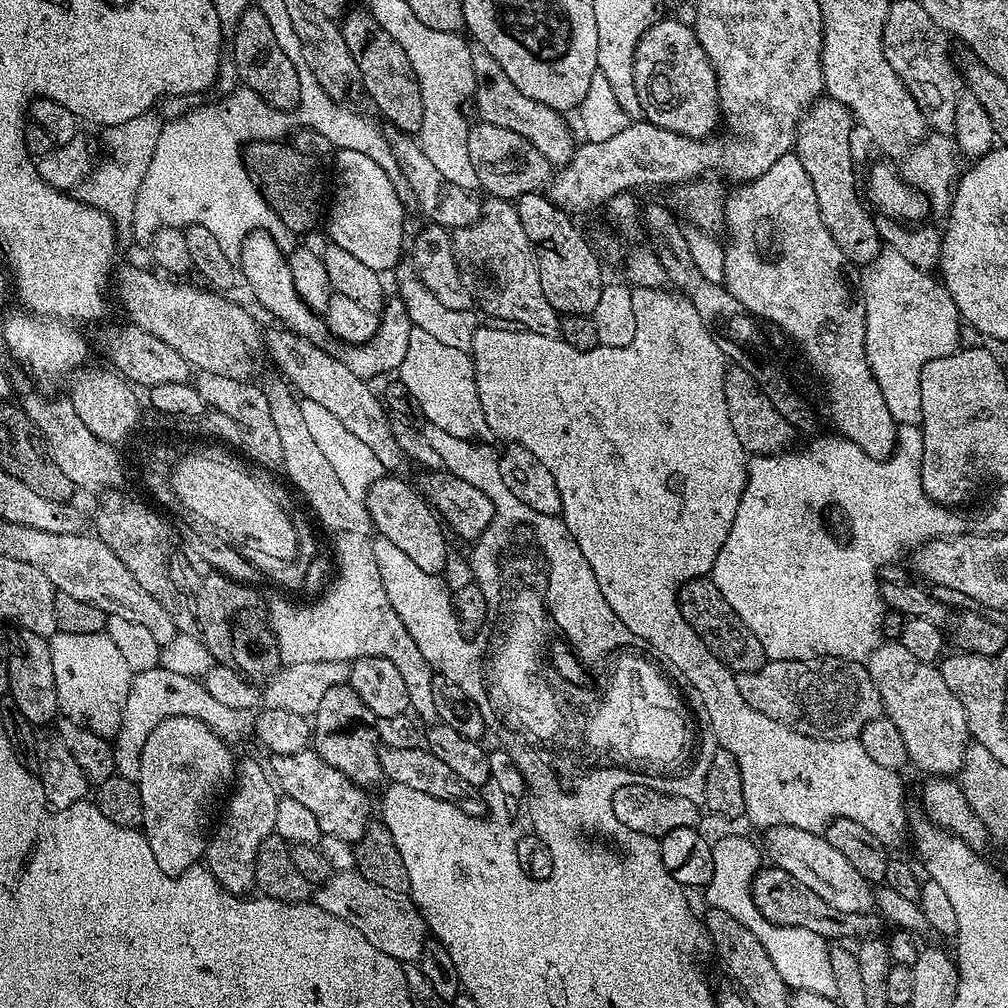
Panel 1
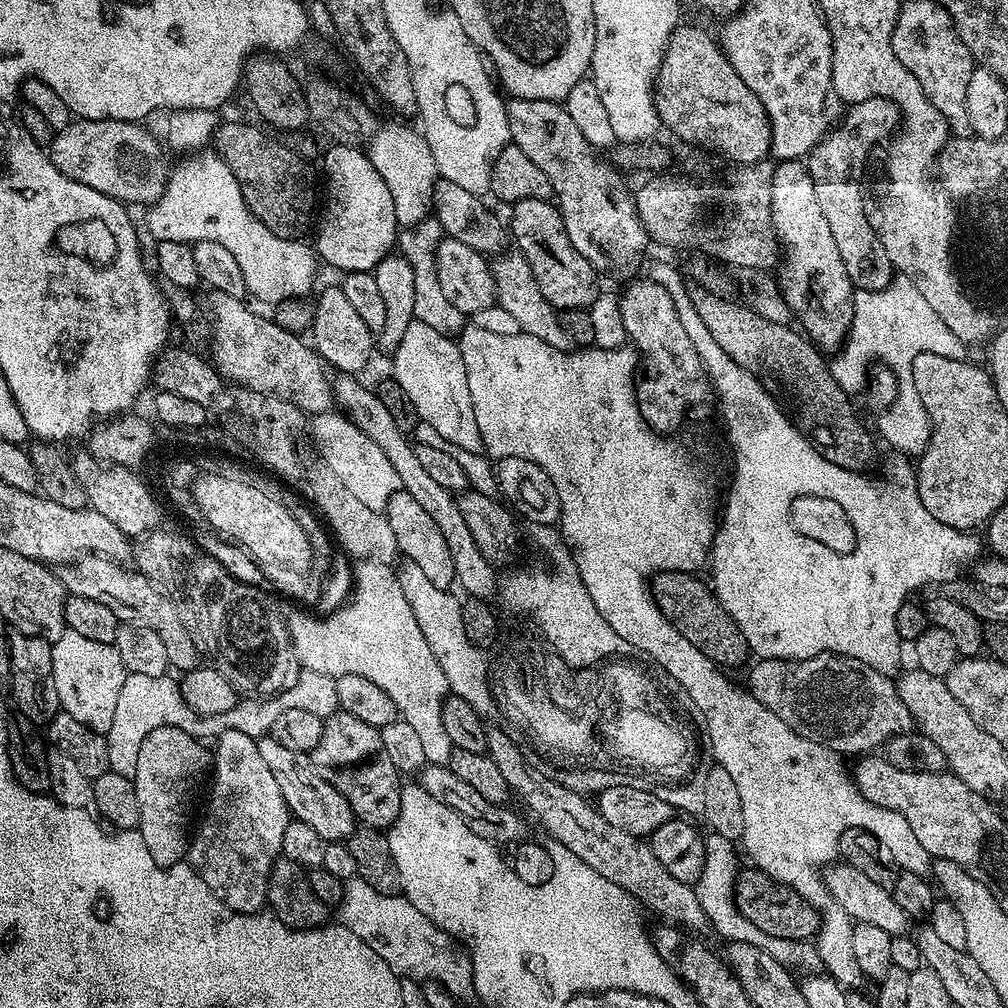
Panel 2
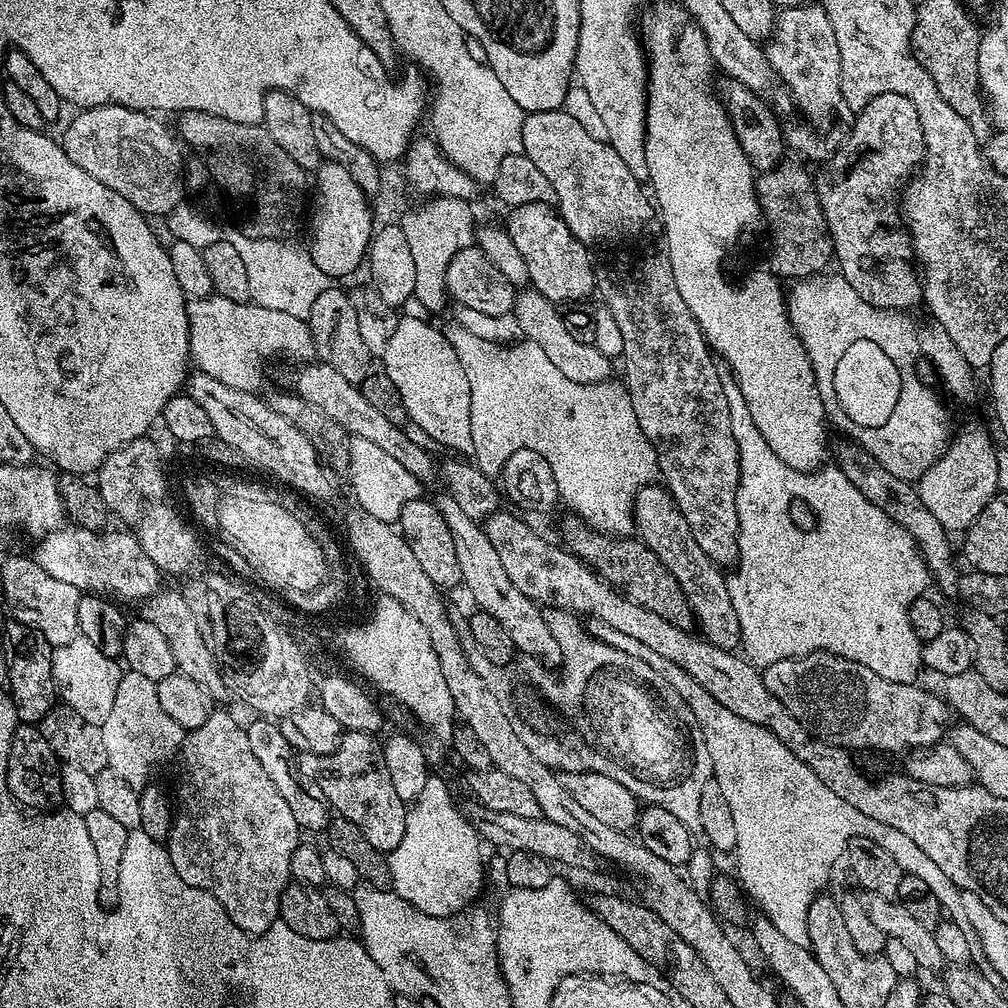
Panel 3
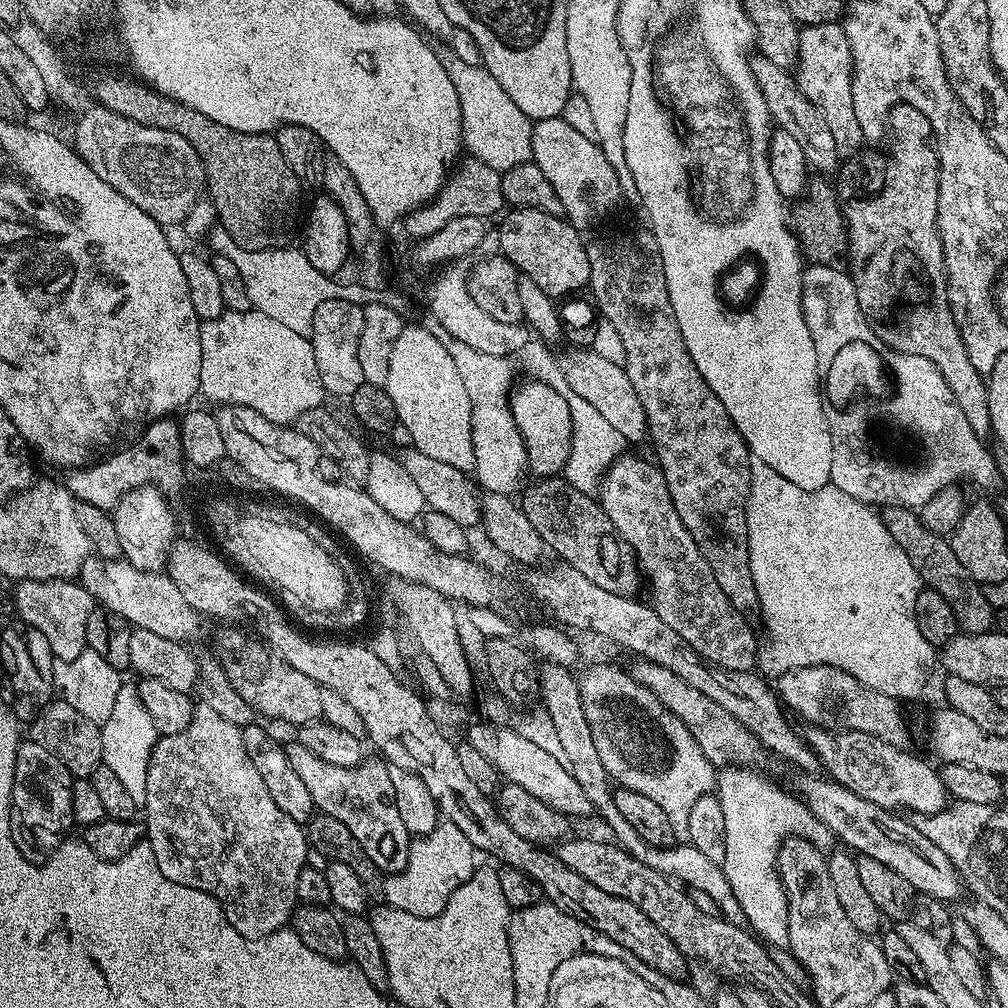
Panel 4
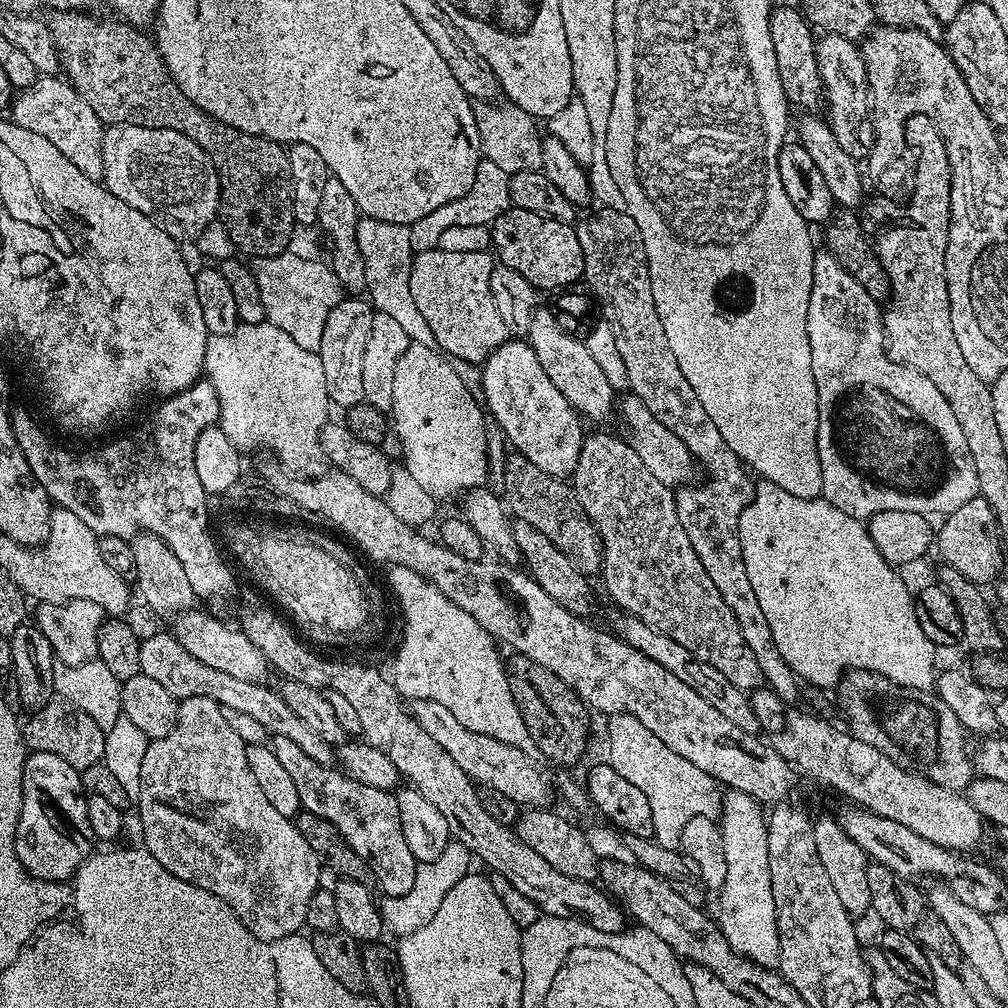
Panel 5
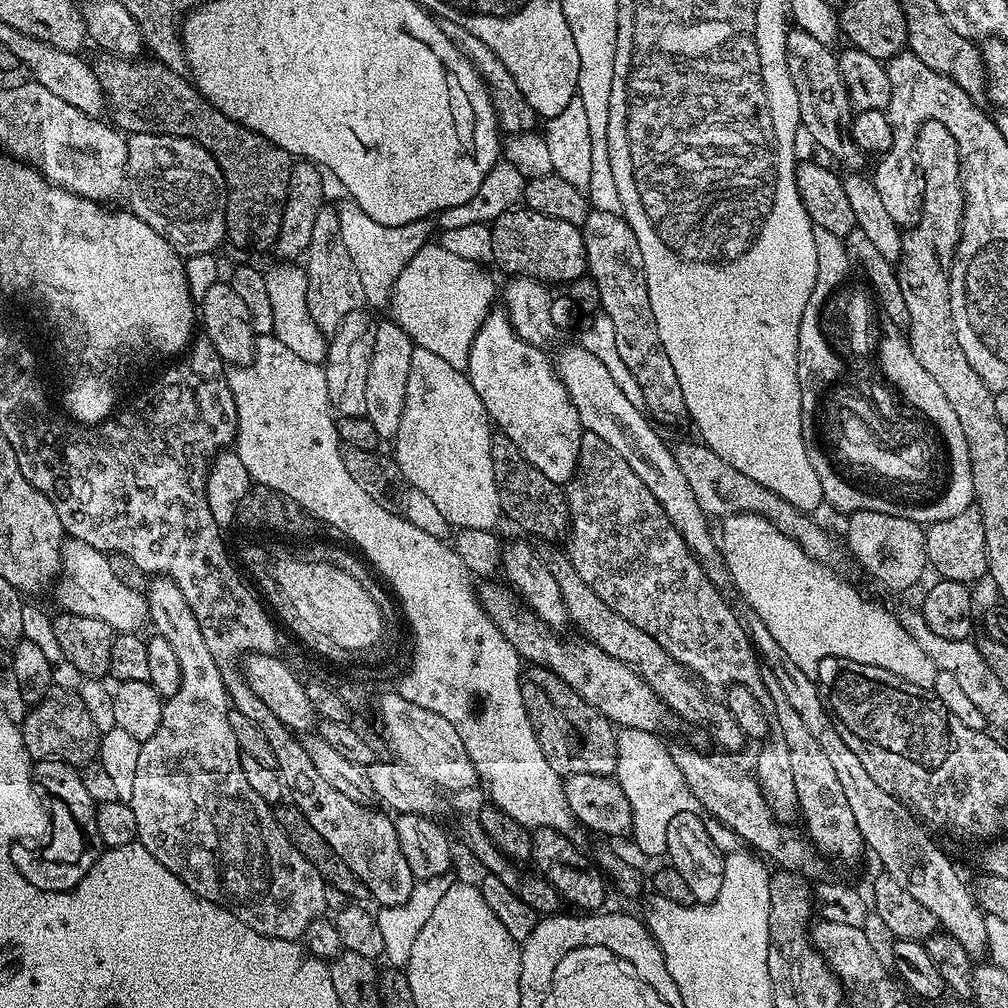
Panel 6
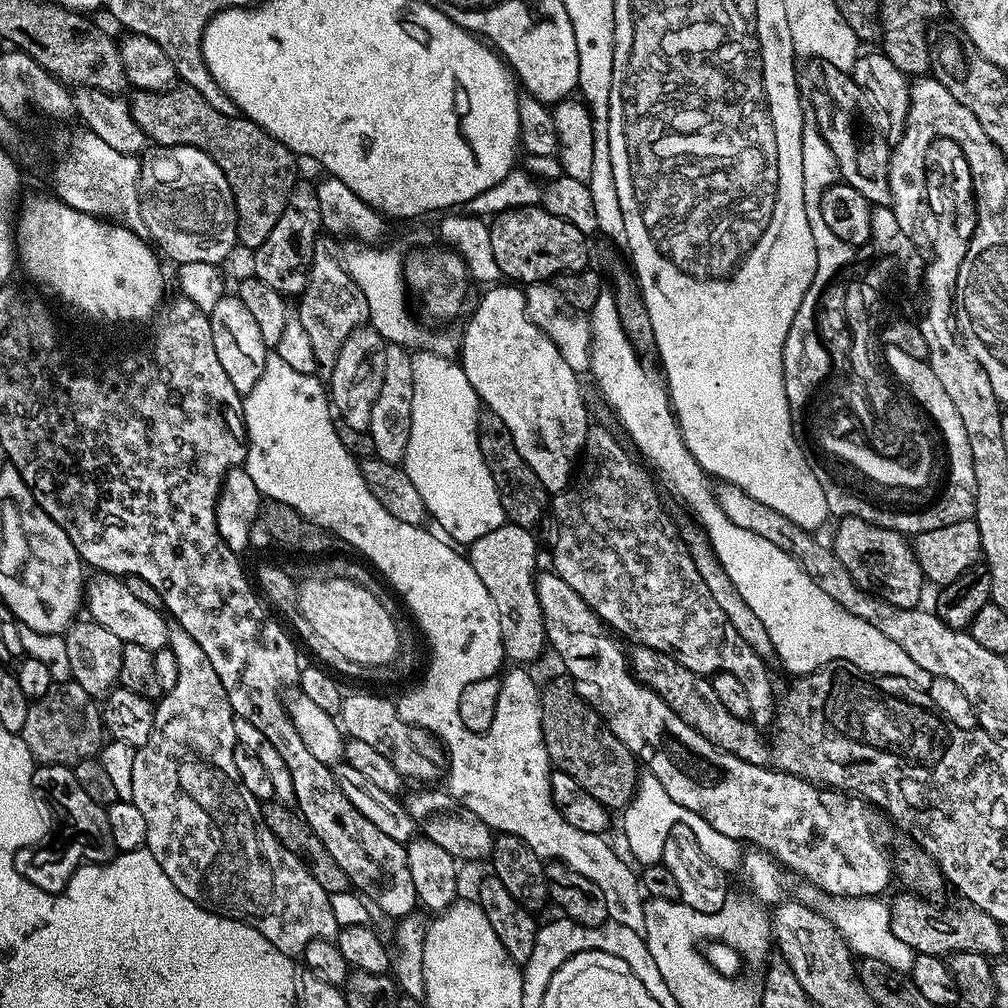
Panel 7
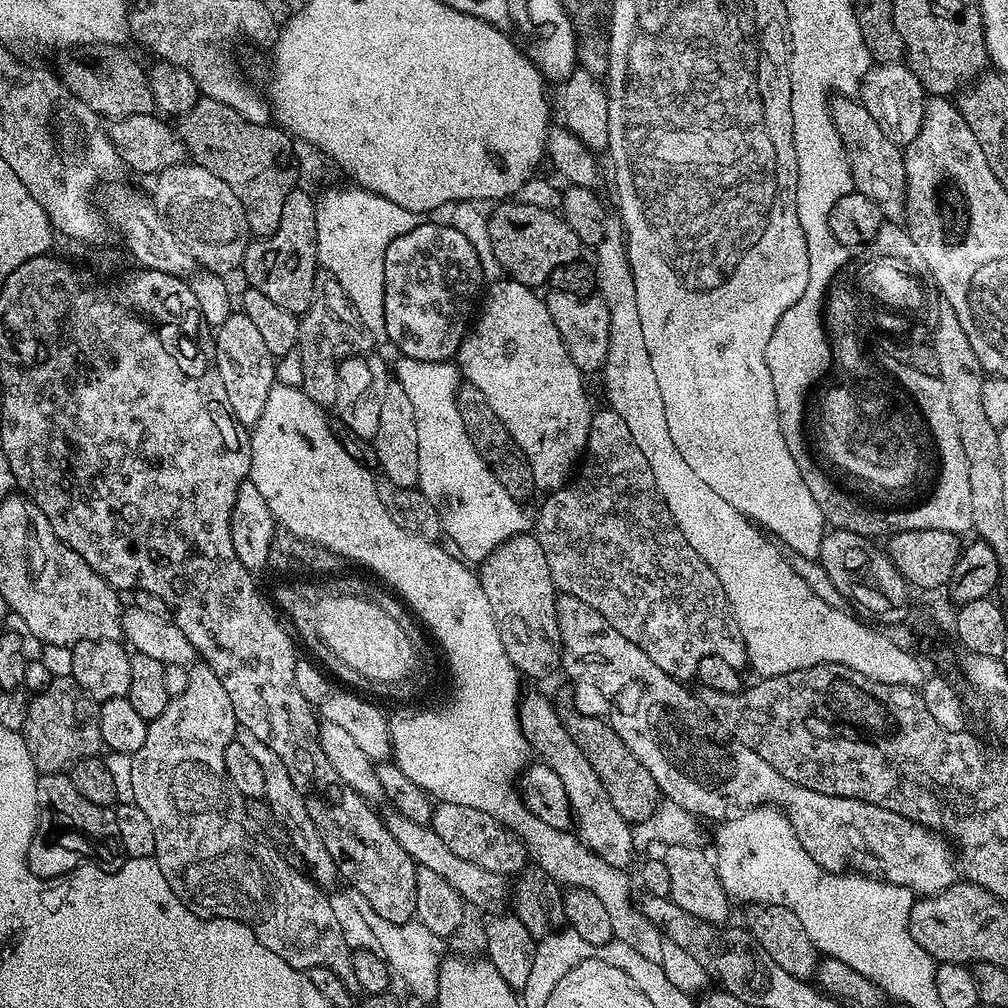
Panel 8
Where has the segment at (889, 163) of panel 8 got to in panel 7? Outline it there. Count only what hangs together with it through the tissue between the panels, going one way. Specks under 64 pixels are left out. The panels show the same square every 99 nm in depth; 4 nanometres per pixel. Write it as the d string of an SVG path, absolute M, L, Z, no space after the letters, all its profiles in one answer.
M812 58L805 64L808 65L805 68L803 65L802 68L802 84L806 89L810 116L820 128L822 138L826 138L830 150L834 150L834 158L838 158L840 180L854 186L854 190L858 190L858 194L862 194L862 198L866 198L873 206L891 205L892 191L890 190L890 174L888 173L888 163L892 157L890 144L884 141L884 136L880 132L876 132L872 136L871 126L864 121L864 99L866 99L864 89L853 82L851 75L841 65L831 60Z

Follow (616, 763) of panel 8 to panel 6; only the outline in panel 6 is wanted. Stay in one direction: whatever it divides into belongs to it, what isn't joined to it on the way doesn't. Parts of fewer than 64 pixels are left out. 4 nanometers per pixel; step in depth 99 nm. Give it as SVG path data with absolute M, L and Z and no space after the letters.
M528 666L521 671L522 702L530 718L530 726L546 754L553 770L561 776L598 774L612 776L616 771L616 733L612 721L607 720L586 698L582 698L558 674L549 668Z

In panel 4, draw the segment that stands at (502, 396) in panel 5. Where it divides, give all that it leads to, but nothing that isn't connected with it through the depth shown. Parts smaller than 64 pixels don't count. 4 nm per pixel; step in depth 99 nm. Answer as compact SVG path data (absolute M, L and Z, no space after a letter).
M528 378L525 381L525 384L517 383L515 385L514 391L510 396L510 407L514 422L518 426L520 436L524 440L527 467L532 467L536 471L535 475L540 478L545 476L560 476L568 461L568 454L572 445L570 406L566 402L566 398L562 394L558 394L558 390L546 386L541 380Z

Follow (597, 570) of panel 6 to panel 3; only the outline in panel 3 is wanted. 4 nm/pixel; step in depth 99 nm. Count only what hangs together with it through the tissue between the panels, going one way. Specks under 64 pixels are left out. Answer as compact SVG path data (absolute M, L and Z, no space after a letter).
M653 482L641 488L636 501L632 504L635 535L674 574L680 583L682 594L692 608L695 623L700 624L699 631L705 640L714 646L736 650L741 647L738 614L734 614L734 602L730 602L730 590L725 573L708 555L694 542L694 534L690 534L690 526L686 526L686 518L678 510L676 500L669 494L667 488Z

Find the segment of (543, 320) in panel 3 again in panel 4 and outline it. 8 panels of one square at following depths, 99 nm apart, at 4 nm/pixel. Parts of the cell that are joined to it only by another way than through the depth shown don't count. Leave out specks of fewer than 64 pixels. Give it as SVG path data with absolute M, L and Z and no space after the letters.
M576 348L560 360L560 370L570 390L578 394L578 398L590 402L590 406L594 406L594 410L598 410L598 414L602 414L602 418L606 418L606 422L610 422L610 426L614 426L614 430L618 430L618 434L622 434L622 438L629 445L640 444L643 440L645 443L649 439L646 410L626 374L623 363L615 364L610 362L610 358L602 358L597 352L584 348Z

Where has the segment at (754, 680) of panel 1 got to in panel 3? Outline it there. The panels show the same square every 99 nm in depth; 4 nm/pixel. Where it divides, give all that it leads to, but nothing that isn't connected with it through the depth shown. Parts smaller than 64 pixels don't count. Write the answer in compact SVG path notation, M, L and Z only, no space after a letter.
M811 652L809 656L800 656L796 660L774 662L769 668L763 669L763 673L766 690L770 690L770 694L774 694L774 698L778 698L778 702L782 702L782 706L786 706L786 710L790 710L790 714L794 714L794 718L798 718L808 732L839 748L877 748L880 752L901 753L931 748L945 739L950 728L950 709L937 693L936 697L934 693L920 688L919 683L890 682L874 674L870 666L862 666L862 662L850 662L850 658L842 658L832 652Z

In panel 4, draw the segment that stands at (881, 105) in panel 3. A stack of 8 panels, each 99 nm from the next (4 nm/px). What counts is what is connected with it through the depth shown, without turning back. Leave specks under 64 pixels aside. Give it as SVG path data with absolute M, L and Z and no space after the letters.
M896 104L892 108L890 117L890 132L892 128L892 156L887 156L884 152L868 152L869 150L861 150L855 154L849 155L843 161L842 167L839 169L838 175L834 180L836 197L840 200L840 209L844 215L844 221L848 227L848 254L846 257L847 267L850 269L850 275L854 282L854 290L858 294L858 302L860 308L864 312L864 317L868 320L869 326L872 327L872 333L878 338L882 338L882 342L886 342L886 346L890 346L895 352L905 352L906 354L914 354L926 358L929 362L940 371L942 378L946 378L946 386L950 386L950 390L956 399L956 407L959 415L962 417L963 423L974 434L981 438L987 437L992 431L992 423L990 422L990 406L988 405L988 386L985 377L981 376L978 370L974 370L974 366L970 366L970 358L966 354L966 346L960 337L952 307L948 302L947 291L942 288L942 273L944 271L944 251L942 250L942 238L938 230L938 182L940 181L940 159L936 153L936 142L932 139L932 127L926 118L926 114L922 114L922 110L914 110L914 106L909 104Z

